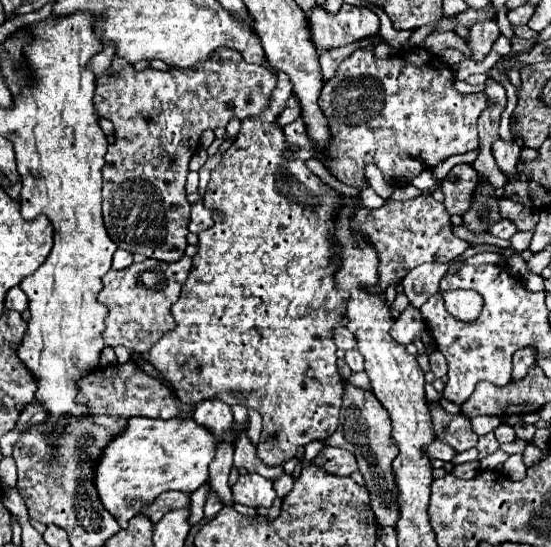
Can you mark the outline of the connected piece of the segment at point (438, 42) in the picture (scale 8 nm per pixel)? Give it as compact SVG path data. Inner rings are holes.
M432 33L432 35L426 37L426 49L434 51L434 53L440 53L446 47L460 49L466 57L470 57L470 51L468 51L466 41L460 39L456 33Z

